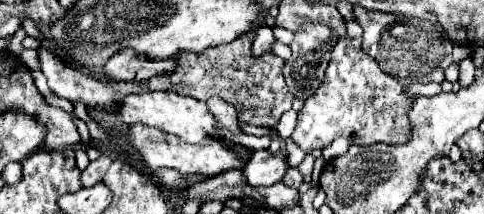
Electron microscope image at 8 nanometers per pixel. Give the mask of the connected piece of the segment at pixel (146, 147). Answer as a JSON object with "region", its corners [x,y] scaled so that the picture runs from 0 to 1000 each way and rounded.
{"region":[[[283,579],[267,598],[267,636],[262,645],[267,645],[271,682],[291,720],[291,738],[300,748],[300,766],[312,794],[357,785],[357,794],[370,794],[378,822],[407,813],[407,822],[432,832],[432,822],[448,822],[448,813],[469,804],[469,794],[490,794],[490,785],[502,794],[502,776],[510,766],[506,748],[498,748],[481,701],[473,701],[452,654],[419,654],[411,673],[386,673],[374,645],[357,636],[357,626],[329,617],[320,598],[304,598],[304,589],[283,589]]]}

